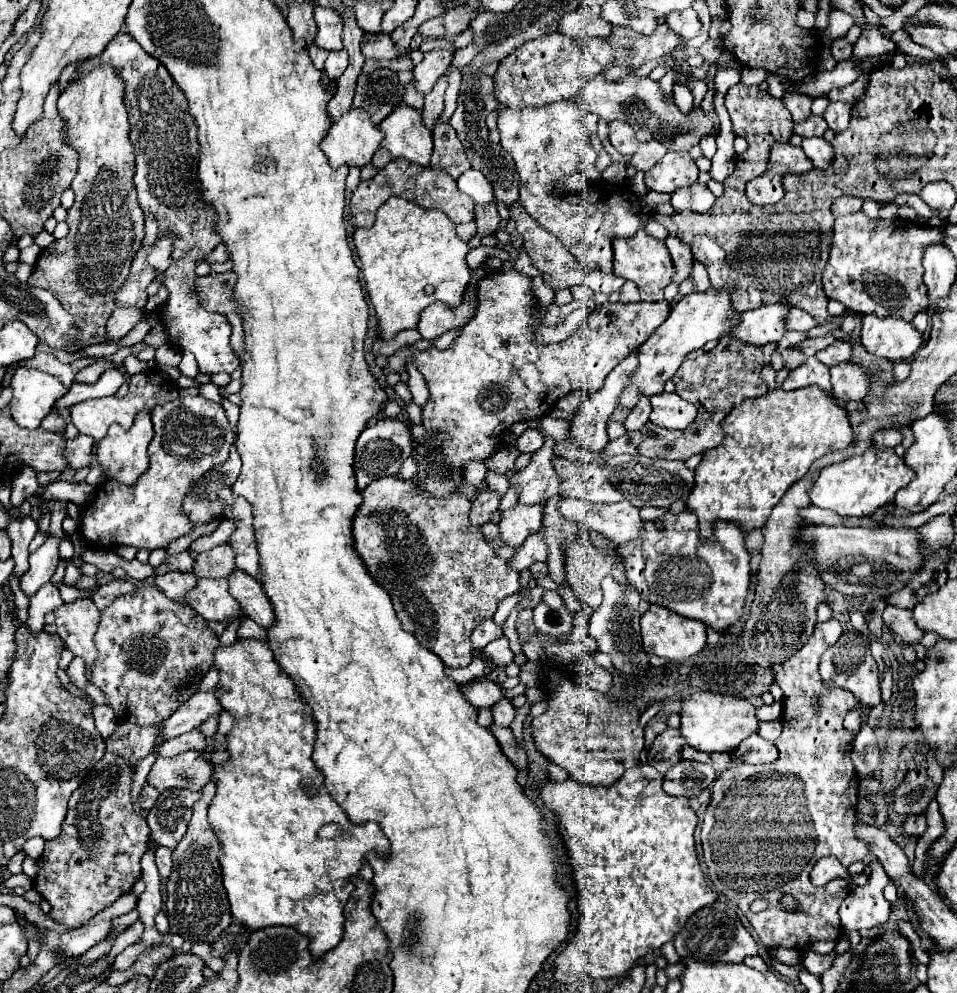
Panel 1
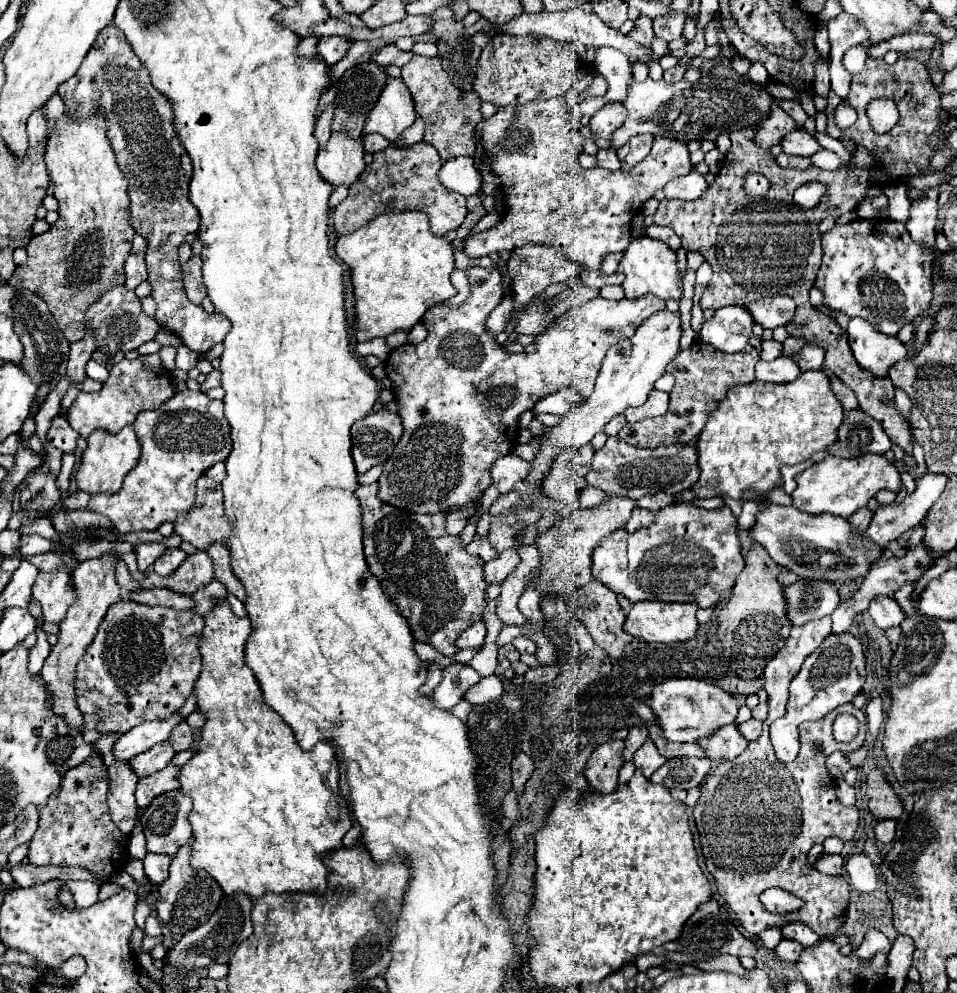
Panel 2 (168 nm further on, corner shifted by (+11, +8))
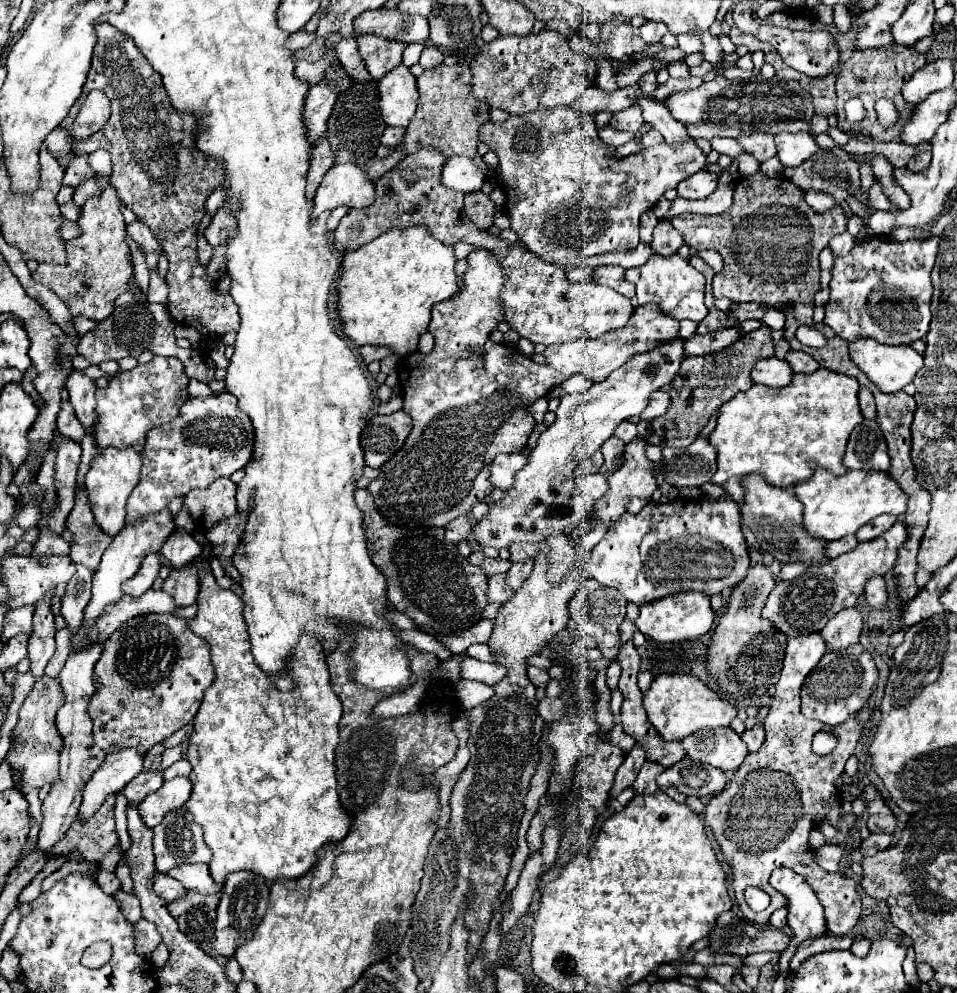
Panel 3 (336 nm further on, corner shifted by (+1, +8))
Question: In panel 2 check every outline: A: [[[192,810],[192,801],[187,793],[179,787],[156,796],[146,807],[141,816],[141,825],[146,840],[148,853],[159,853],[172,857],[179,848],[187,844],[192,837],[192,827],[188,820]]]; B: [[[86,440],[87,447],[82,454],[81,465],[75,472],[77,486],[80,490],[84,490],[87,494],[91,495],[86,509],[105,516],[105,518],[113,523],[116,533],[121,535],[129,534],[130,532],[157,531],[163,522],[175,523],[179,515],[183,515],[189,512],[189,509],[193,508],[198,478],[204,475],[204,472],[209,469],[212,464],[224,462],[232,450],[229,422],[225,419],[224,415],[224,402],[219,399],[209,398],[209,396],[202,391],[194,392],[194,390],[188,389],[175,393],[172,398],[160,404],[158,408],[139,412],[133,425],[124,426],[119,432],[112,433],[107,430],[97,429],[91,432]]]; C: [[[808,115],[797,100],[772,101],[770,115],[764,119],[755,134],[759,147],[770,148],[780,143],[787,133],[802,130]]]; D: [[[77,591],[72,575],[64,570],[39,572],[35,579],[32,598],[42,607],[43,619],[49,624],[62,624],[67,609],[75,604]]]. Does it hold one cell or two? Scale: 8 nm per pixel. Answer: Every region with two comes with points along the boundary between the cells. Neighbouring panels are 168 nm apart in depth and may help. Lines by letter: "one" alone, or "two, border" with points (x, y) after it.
A: one
B: two, border (133, 425), (140, 444), (136, 464), (124, 476), (118, 490), (91, 495)
C: two, border (781, 102), (781, 106), (801, 126)
D: one

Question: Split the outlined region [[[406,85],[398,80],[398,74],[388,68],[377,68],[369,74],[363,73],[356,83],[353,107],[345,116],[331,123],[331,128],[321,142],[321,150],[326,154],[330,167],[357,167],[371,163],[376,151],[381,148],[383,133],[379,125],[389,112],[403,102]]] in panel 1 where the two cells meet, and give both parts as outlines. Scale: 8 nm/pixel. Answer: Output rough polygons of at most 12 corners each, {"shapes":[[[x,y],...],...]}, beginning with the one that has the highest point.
{"shapes":[[[388,68],[363,73],[353,108],[376,127],[403,102],[406,85]],[[351,108],[321,142],[330,167],[371,163],[383,133]]]}

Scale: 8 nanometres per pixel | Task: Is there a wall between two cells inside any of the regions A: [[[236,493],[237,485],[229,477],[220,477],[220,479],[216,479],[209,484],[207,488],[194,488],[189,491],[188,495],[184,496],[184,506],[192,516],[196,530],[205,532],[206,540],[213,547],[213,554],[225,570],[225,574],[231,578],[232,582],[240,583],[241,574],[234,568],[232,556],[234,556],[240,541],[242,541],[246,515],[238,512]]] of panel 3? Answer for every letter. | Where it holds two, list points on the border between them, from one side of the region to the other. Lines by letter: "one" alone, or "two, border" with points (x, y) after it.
A: two, border (237, 511), (220, 520), (204, 531)

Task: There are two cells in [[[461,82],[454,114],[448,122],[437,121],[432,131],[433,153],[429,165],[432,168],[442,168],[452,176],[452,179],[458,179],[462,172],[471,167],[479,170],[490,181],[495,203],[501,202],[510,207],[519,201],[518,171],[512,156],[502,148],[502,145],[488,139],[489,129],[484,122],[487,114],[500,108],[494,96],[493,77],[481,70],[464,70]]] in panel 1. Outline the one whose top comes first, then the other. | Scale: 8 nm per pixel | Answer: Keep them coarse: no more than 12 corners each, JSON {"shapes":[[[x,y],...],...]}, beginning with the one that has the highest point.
{"shapes":[[[464,70],[456,129],[472,168],[495,203],[519,201],[512,156],[488,139],[487,114],[500,105],[493,77]],[[449,121],[432,131],[430,167],[458,179],[471,168],[464,146]]]}

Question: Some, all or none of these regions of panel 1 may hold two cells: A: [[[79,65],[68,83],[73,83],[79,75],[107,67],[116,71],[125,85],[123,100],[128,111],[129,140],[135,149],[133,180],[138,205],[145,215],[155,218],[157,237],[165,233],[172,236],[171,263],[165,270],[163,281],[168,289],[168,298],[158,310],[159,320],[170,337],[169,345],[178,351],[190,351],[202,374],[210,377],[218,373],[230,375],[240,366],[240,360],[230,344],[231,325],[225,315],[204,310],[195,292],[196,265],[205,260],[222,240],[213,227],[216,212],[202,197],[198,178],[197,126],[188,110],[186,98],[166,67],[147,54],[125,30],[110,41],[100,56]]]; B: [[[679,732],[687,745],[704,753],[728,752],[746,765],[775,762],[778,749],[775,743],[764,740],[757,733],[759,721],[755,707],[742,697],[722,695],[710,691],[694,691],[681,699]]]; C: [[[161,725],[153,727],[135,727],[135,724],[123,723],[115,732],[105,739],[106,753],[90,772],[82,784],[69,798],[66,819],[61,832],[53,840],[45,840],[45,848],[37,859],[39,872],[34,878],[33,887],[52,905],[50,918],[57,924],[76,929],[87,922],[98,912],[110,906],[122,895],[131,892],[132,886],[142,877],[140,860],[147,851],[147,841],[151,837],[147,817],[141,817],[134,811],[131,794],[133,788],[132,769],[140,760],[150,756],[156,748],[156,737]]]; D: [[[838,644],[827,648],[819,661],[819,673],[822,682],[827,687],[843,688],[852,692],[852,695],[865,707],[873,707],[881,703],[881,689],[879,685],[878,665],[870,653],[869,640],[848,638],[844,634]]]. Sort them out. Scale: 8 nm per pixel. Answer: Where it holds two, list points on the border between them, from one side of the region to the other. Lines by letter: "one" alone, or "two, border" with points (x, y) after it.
A: one
B: two, border (756, 733), (748, 735), (730, 751)
C: two, border (106, 751), (117, 753), (131, 769)
D: one

